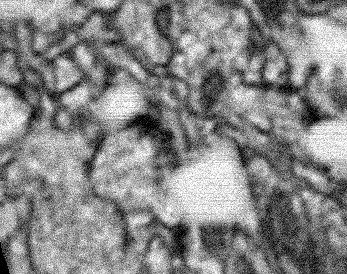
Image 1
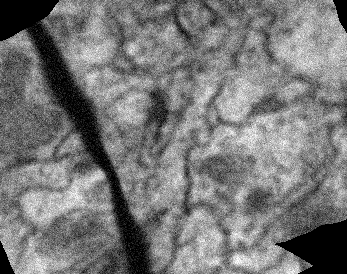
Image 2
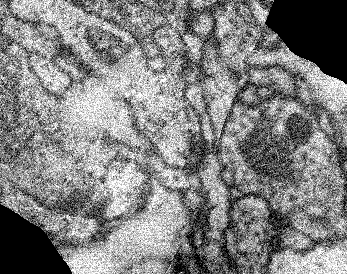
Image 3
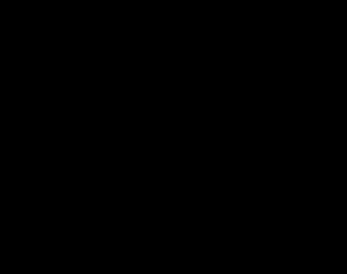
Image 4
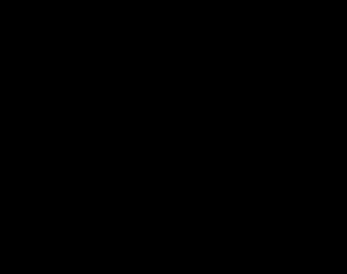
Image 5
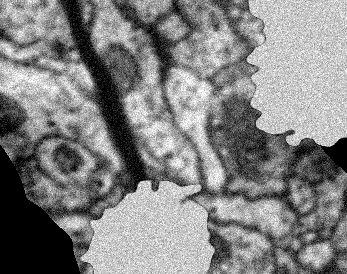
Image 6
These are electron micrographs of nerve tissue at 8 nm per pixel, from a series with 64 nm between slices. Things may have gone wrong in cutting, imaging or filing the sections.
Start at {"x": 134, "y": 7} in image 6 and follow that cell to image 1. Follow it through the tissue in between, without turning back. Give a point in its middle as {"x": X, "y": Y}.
{"x": 156, "y": 261}

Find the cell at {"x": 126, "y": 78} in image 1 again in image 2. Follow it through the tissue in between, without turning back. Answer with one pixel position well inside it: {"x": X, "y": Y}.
{"x": 174, "y": 98}

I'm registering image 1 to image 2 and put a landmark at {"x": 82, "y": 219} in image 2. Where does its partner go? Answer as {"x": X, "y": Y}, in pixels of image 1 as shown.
{"x": 236, "y": 266}

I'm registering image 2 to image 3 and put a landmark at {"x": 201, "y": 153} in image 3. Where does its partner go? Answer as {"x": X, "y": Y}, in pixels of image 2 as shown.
{"x": 162, "y": 109}

